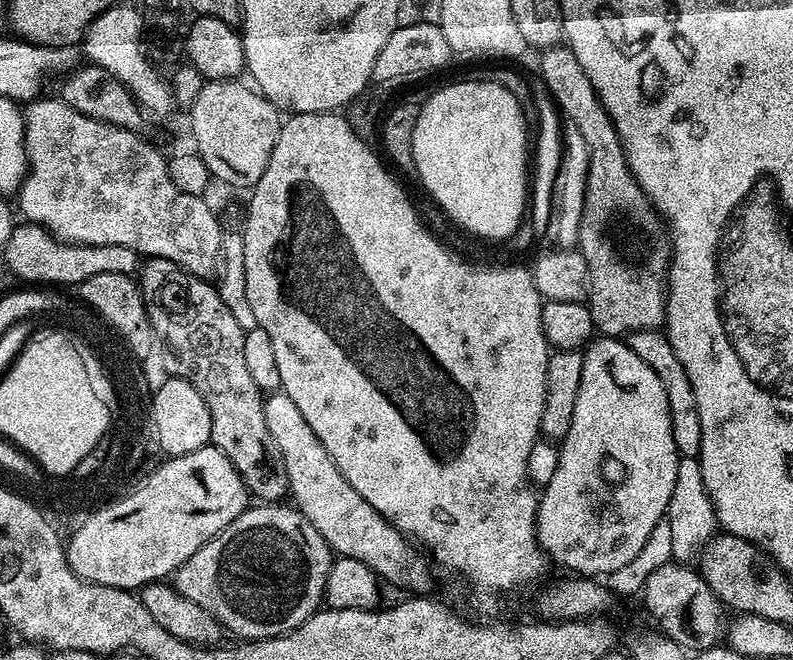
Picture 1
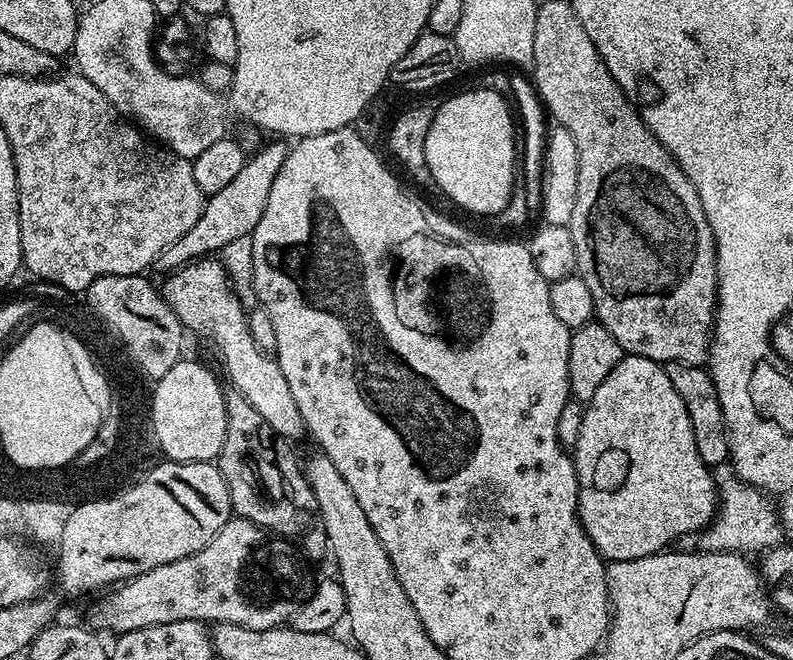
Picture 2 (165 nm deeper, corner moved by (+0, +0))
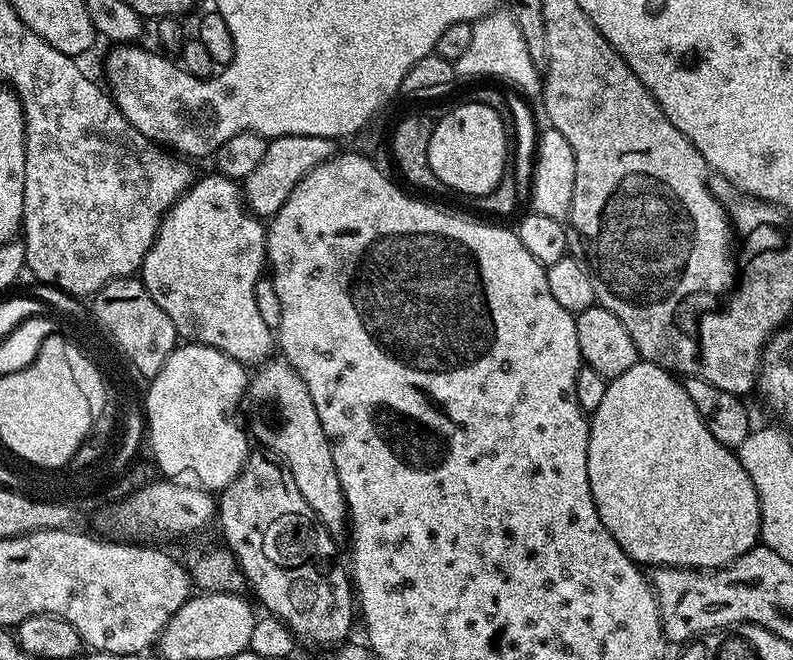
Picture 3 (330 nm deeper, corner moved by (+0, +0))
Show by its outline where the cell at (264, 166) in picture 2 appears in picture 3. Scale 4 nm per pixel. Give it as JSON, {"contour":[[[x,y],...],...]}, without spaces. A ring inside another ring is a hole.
{"contour":[[[294,134],[293,136],[277,136],[268,140],[266,154],[262,162],[258,162],[255,170],[242,181],[244,202],[253,216],[271,218],[282,210],[286,198],[290,198],[290,190],[310,174],[322,162],[337,155],[337,141],[331,136],[315,136],[314,134]]]}

